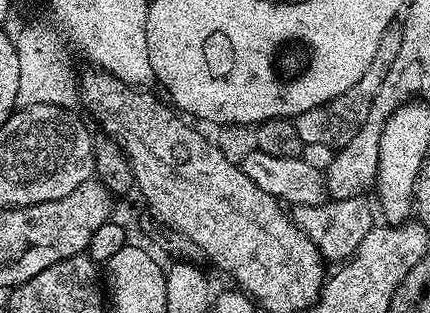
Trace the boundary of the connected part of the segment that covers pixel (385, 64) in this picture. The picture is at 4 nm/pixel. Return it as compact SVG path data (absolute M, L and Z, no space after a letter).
M395 22L389 25L386 33L382 33L382 41L378 41L378 53L374 53L374 61L370 61L370 69L366 69L366 73L362 73L362 77L358 77L358 81L354 85L350 85L350 89L346 89L346 93L334 97L329 103L323 103L314 109L306 109L306 113L295 116L294 122L298 129L298 137L302 137L304 143L326 145L333 149L342 148L350 141L354 141L354 133L358 133L358 129L362 129L366 117L370 117L370 105L374 105L374 97L378 97L378 89L382 85L386 73L390 69L390 65L394 65L394 57L398 57L398 49L402 49L402 26L399 22Z

